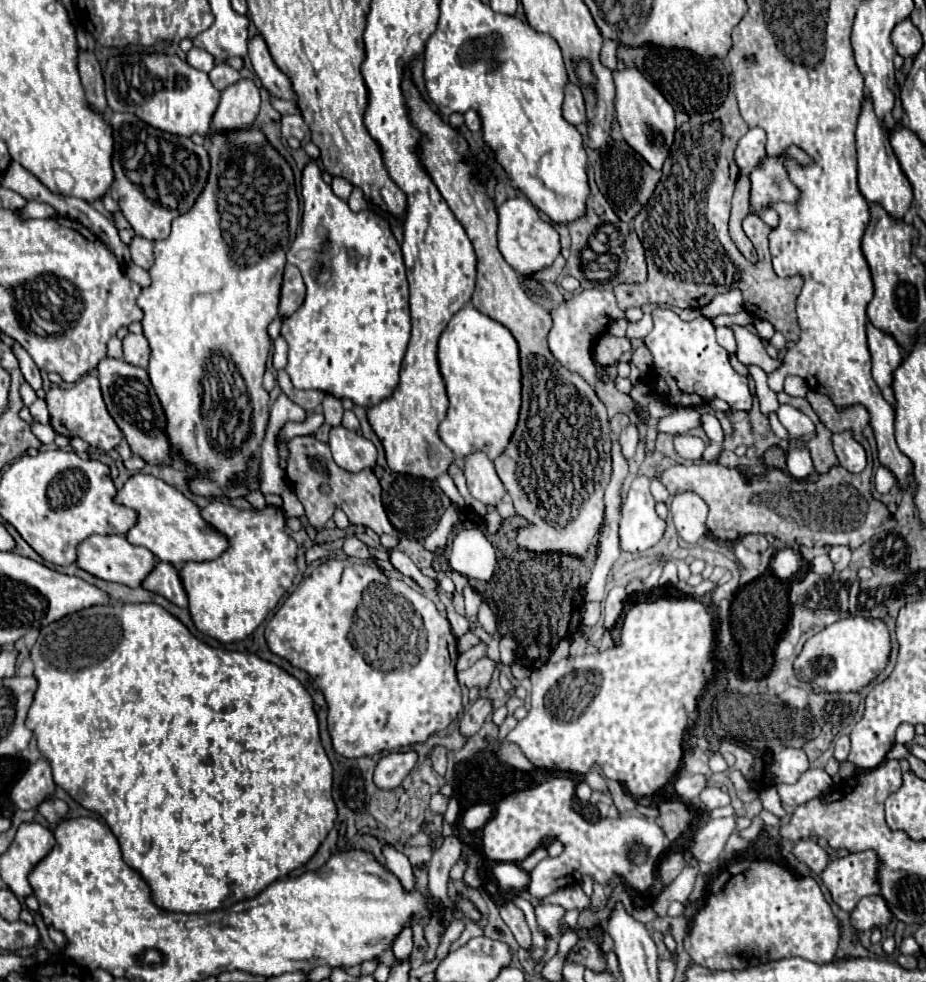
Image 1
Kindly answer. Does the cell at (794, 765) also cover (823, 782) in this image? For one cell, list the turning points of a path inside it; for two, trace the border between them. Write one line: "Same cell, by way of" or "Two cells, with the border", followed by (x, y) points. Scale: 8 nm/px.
Two cells, with the border (776, 783), (794, 784), (807, 770), (809, 770), (810, 767), (814, 765)

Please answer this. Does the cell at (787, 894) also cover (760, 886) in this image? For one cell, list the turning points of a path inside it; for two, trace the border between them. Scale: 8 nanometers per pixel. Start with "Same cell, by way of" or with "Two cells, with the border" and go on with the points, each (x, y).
Same cell, by way of (773, 900)

